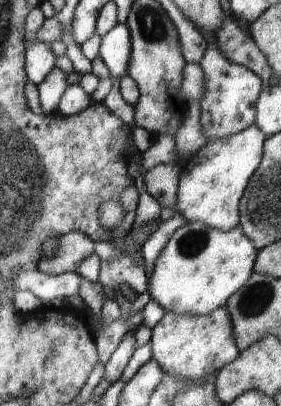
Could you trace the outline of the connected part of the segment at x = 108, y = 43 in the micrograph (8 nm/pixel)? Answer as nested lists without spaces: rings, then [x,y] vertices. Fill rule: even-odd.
[[[117,24],[101,37],[100,58],[110,70],[111,78],[124,78],[130,60],[130,30],[125,24]]]

